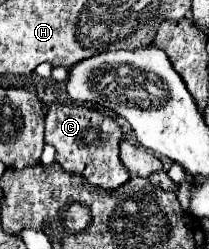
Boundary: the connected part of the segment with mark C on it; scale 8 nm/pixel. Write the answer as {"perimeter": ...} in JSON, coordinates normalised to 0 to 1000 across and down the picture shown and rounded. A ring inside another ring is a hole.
{"perimeter":[[[254,414],[225,438],[215,574],[244,574],[273,598],[263,647],[321,695],[397,703],[426,735],[464,751],[560,759],[627,711],[569,639],[569,566],[579,566],[579,510],[522,462],[493,462],[455,438],[416,438],[368,414],[340,422]]]}

